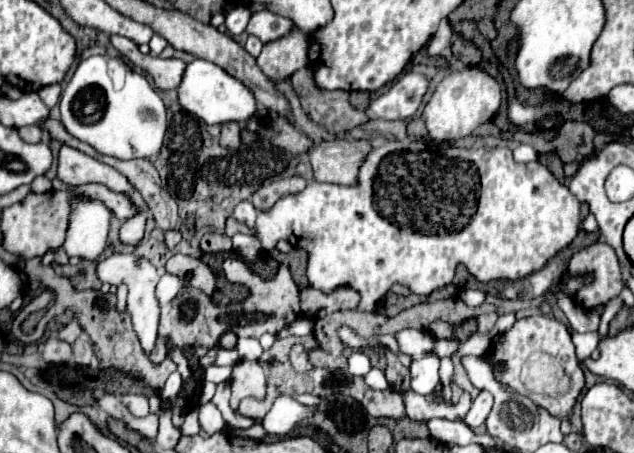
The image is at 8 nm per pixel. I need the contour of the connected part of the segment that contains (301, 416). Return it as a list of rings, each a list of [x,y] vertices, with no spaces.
[[[278,396],[274,406],[270,408],[270,412],[264,416],[262,426],[268,434],[274,436],[288,436],[290,432],[294,432],[294,428],[302,422],[308,420],[316,414],[316,406],[306,406],[300,404],[298,400],[294,400],[292,396]]]

